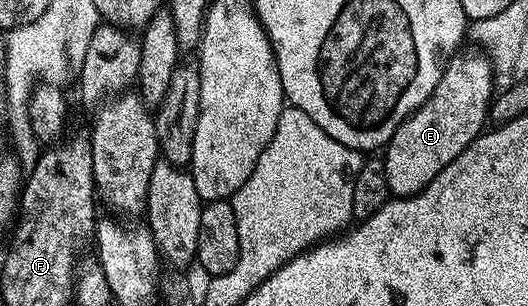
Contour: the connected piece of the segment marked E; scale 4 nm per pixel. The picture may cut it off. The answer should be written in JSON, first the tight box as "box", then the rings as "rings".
{"box":[382,48,494,200],"rings":[[[464,48],[453,54],[442,72],[442,80],[438,80],[438,88],[430,92],[428,99],[397,128],[388,142],[382,157],[389,195],[407,200],[410,195],[417,194],[422,188],[426,188],[426,184],[430,184],[430,180],[439,178],[440,173],[448,169],[448,165],[454,162],[459,154],[463,154],[464,149],[471,146],[475,138],[481,137],[485,129],[484,121],[487,123],[490,118],[490,107],[494,97],[494,71],[487,54],[476,48],[471,49]]]}

